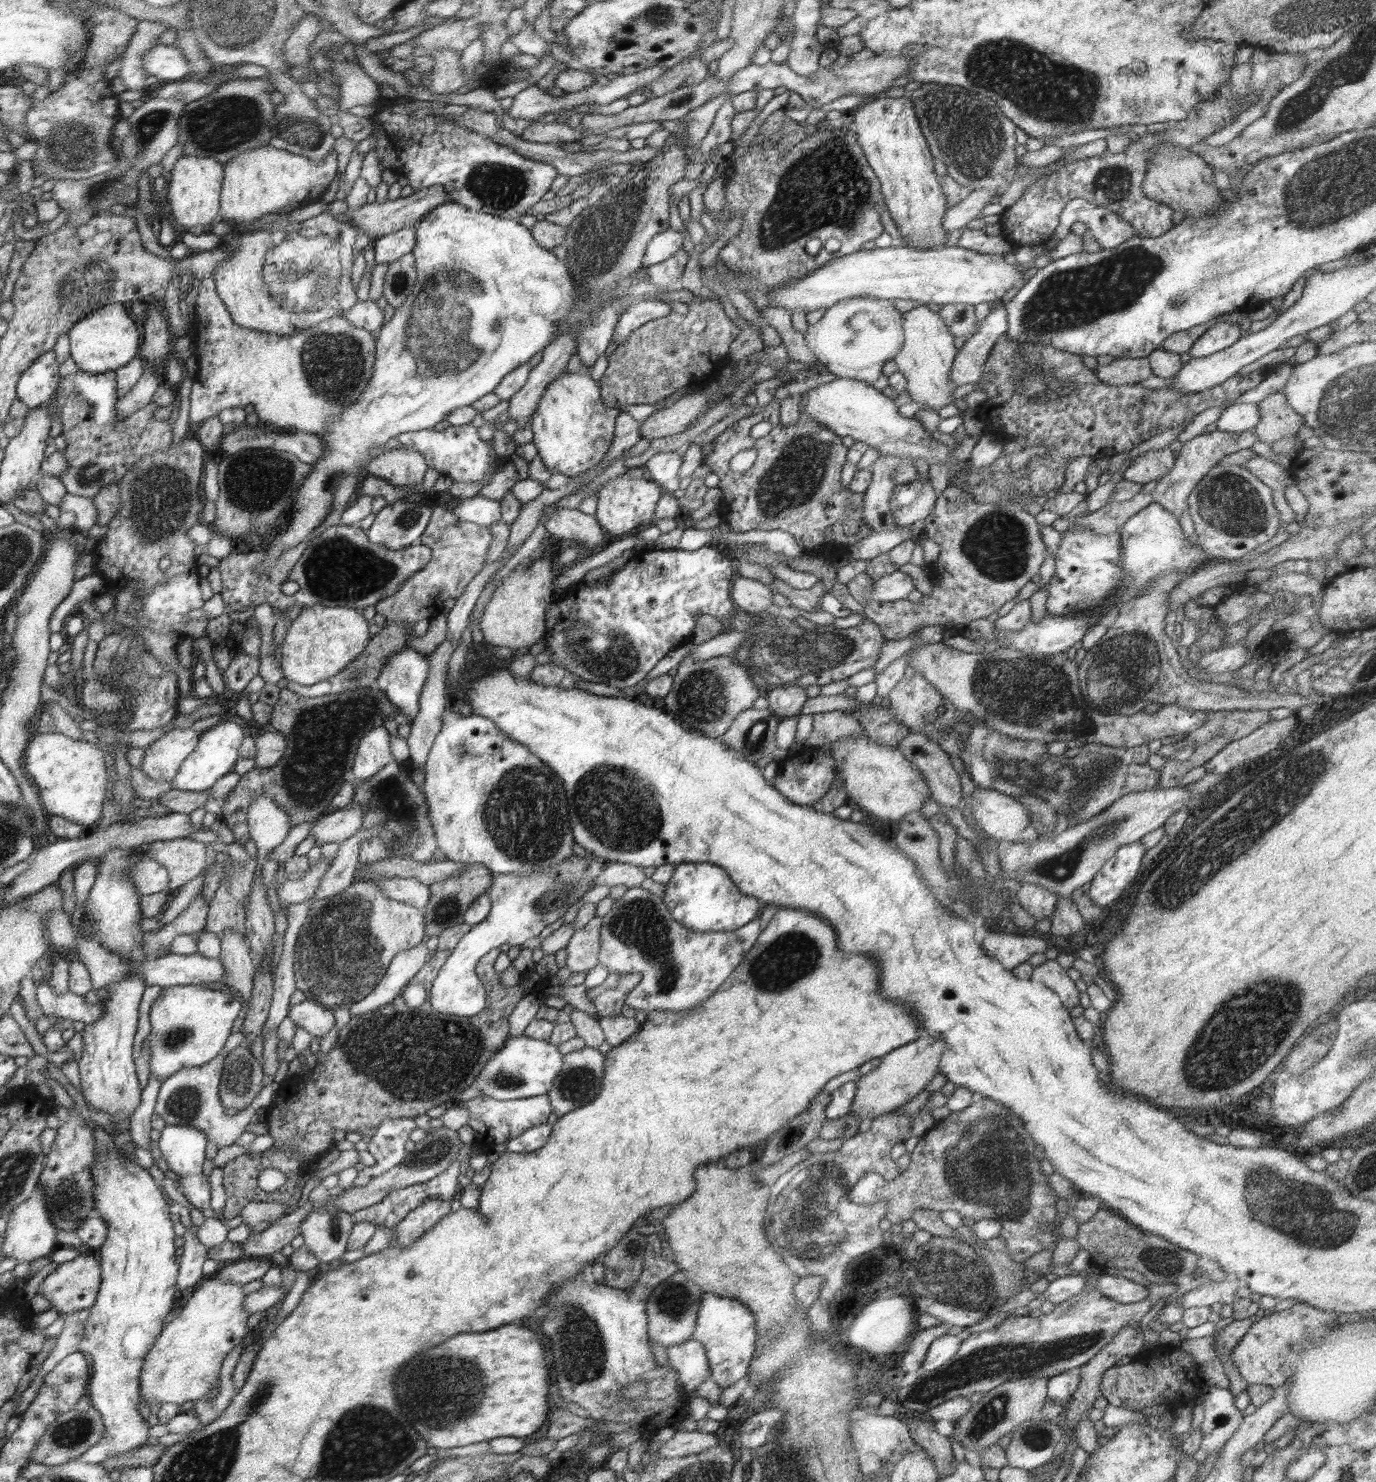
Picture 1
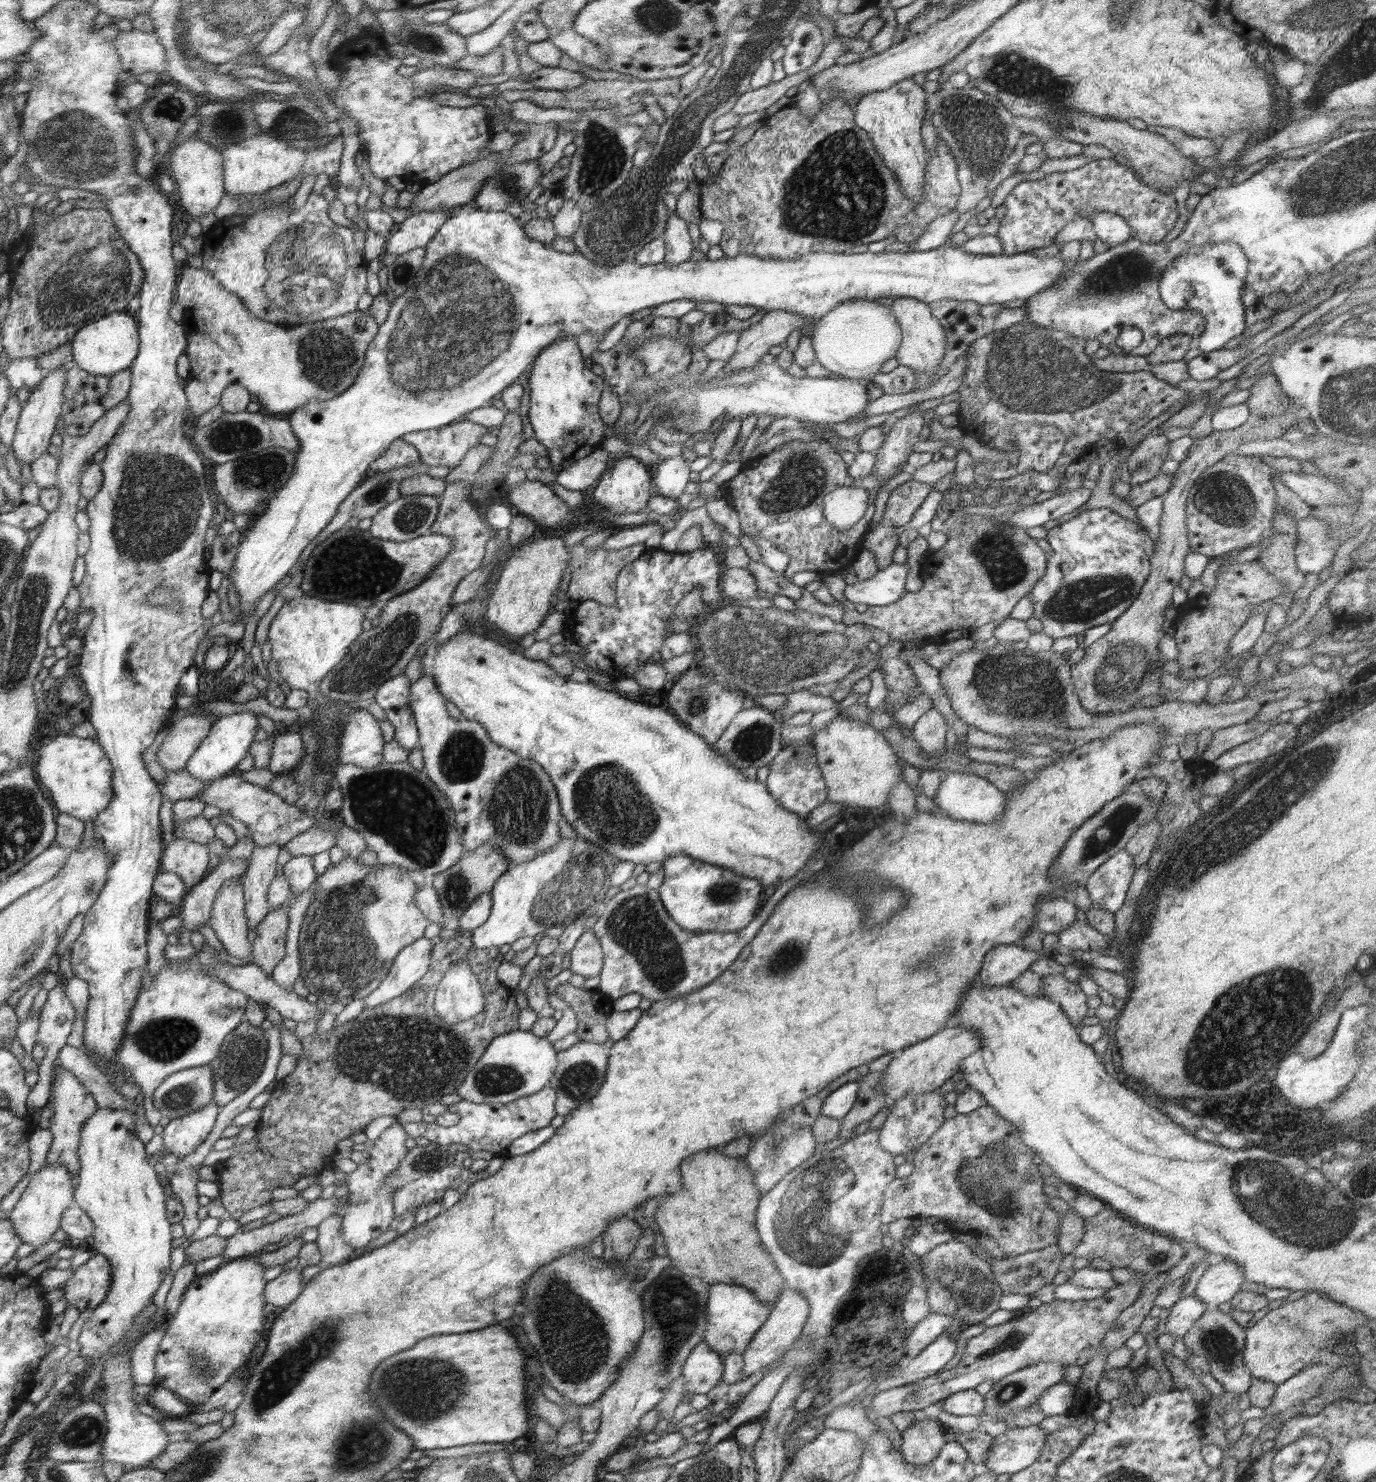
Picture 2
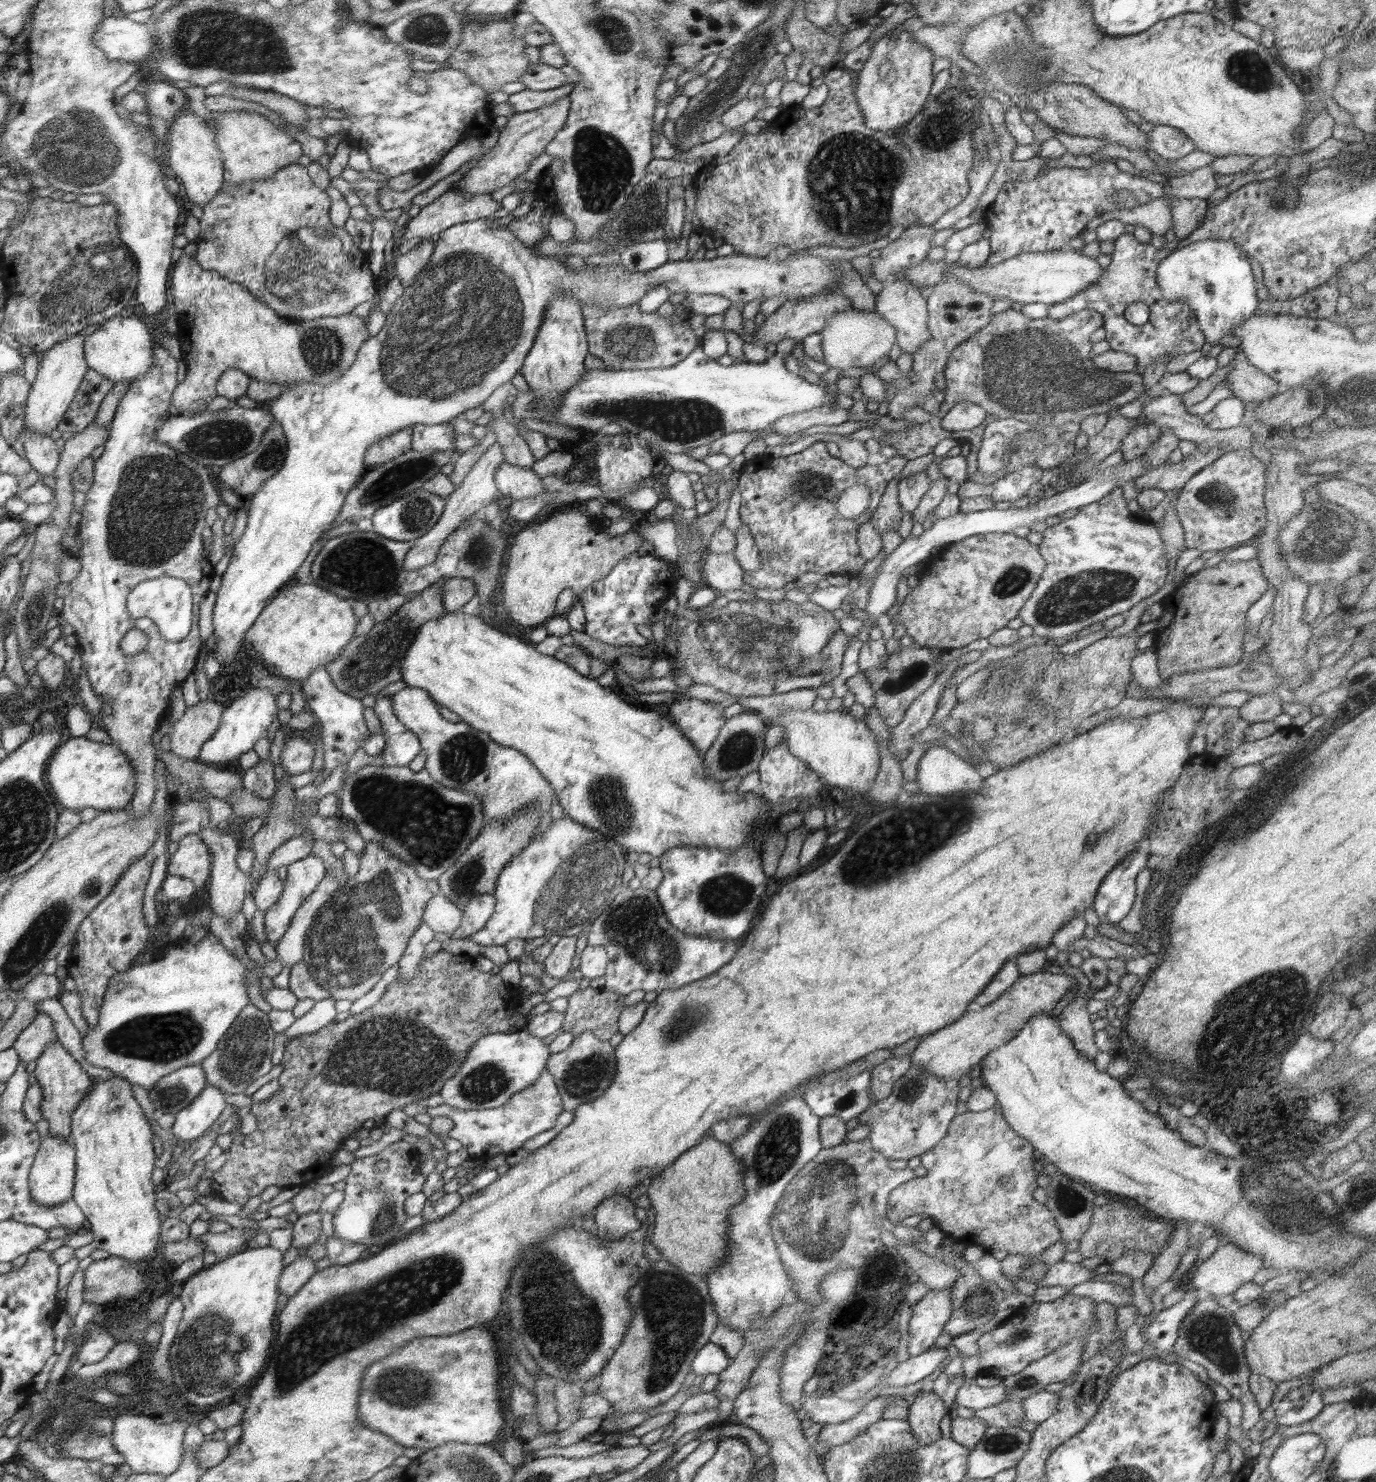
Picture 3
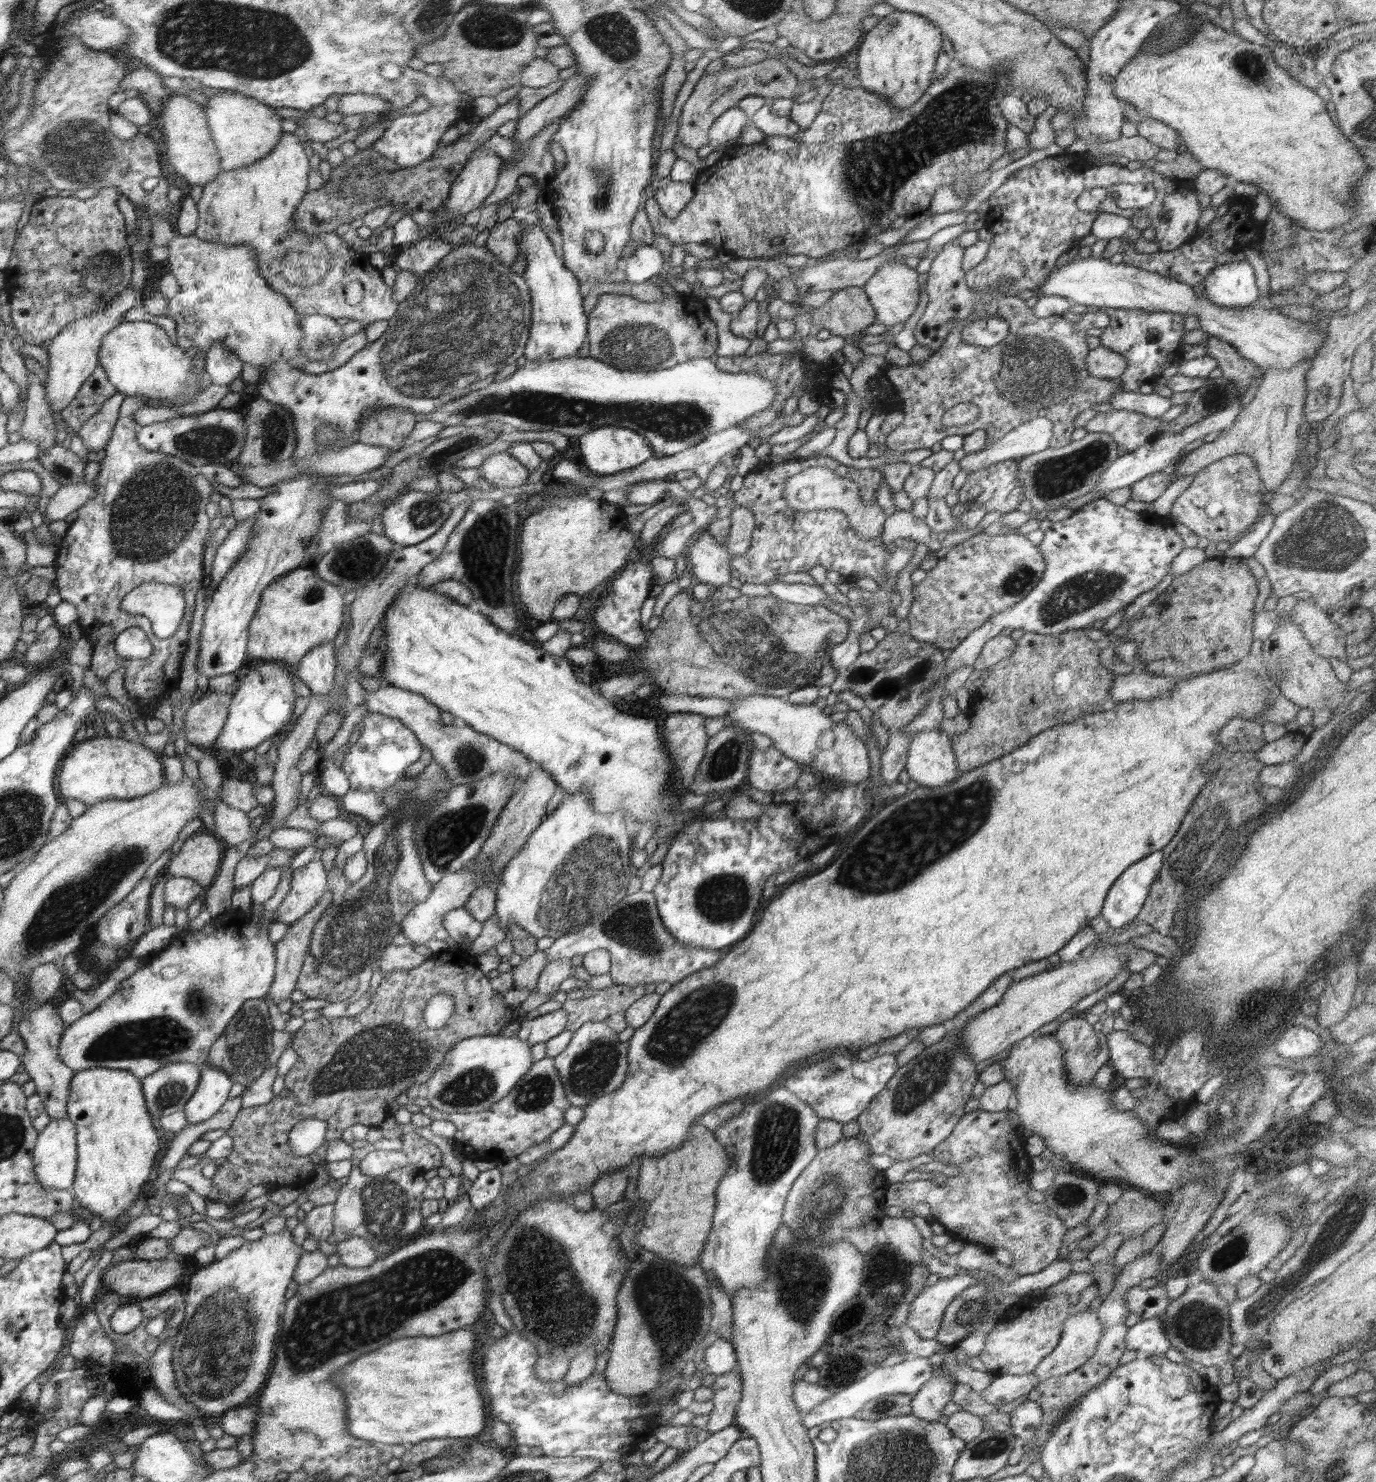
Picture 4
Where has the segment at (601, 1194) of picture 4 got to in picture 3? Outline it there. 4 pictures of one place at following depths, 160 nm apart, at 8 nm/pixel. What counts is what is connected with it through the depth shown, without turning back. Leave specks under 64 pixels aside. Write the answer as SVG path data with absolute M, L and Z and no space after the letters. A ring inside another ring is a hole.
M626 1194L614 1195L602 1201L593 1211L597 1235L602 1240L616 1240L628 1232L638 1230L643 1222L636 1217L634 1208L634 1203L630 1202Z

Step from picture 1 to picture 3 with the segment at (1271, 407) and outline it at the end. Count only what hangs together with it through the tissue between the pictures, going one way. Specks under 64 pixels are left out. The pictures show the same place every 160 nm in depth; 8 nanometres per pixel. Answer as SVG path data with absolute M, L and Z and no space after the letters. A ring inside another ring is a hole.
M1241 350L1229 364L1233 369L1225 378L1229 382L1226 387L1245 405L1248 402L1261 403L1282 391L1279 382L1254 366Z

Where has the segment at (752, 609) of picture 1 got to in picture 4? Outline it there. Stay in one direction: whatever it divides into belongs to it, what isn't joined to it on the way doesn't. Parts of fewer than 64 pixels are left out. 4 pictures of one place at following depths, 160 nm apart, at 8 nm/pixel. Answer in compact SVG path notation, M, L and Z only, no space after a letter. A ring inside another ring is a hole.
M708 530L703 534L684 552L688 557L691 576L714 588L729 585L732 578L729 564L733 556Z

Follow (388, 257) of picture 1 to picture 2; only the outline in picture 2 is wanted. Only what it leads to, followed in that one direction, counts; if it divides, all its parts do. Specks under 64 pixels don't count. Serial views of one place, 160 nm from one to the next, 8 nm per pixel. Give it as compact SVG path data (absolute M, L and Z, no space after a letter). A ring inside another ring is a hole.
M451 209L421 210L412 213L402 223L398 223L392 236L386 241L384 252L406 254L414 249L425 248L435 236L437 228L446 222Z

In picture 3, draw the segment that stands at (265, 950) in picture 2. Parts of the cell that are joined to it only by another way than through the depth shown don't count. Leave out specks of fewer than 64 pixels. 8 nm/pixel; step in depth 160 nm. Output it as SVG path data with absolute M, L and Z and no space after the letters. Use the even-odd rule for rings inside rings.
M312 854L287 866L287 878L283 893L264 914L266 941L275 948L284 937L294 914L303 902L317 890L318 883L325 878L327 870L322 858Z

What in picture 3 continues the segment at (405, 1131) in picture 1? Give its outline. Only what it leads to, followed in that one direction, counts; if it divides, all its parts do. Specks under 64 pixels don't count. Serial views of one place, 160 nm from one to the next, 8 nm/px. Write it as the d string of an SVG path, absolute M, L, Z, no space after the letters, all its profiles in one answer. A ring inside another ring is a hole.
M400 1140L385 1147L378 1155L354 1159L350 1166L351 1171L345 1178L344 1201L338 1207L333 1218L333 1236L346 1242L380 1247L387 1247L403 1239L406 1234L401 1233L401 1228L404 1221L408 1218L404 1210L404 1203L410 1196L423 1192L423 1184L426 1180L426 1176L419 1169L419 1152L412 1144ZM379 1160L387 1160L387 1170L382 1171L376 1168Z

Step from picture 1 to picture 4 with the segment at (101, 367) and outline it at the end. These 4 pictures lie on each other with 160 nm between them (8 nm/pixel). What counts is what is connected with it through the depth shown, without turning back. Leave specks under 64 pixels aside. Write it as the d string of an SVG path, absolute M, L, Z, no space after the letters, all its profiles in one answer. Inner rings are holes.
M147 321L121 322L105 336L100 348L100 366L105 369L106 376L117 387L117 392L127 396L148 395L155 405L181 407L182 404L193 402L200 394L201 384L197 382L197 369L193 359L186 357L187 350L182 346L174 346L164 329Z

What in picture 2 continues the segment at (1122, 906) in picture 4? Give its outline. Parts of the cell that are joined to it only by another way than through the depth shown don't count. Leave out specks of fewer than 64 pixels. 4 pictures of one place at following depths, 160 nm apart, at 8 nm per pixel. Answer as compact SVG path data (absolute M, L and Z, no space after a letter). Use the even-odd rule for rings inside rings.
M1124 848L1087 877L1083 883L1094 907L1117 913L1126 900L1135 869L1132 856Z

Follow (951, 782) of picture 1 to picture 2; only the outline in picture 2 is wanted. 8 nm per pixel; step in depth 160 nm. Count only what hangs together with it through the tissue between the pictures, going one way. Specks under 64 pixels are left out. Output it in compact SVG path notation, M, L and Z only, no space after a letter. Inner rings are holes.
M932 707L913 726L911 735L927 756L935 756L946 751L946 730L948 725L944 716Z

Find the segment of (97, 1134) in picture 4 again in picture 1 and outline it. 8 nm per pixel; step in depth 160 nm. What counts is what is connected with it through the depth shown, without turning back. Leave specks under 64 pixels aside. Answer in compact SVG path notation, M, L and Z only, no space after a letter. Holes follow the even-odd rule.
M119 1144L110 1153L100 1153L93 1166L94 1197L100 1217L104 1218L109 1228L105 1243L96 1251L102 1268L101 1288L97 1302L90 1308L85 1320L85 1331L77 1351L93 1360L93 1376L89 1382L91 1407L98 1410L105 1427L104 1438L90 1448L76 1461L98 1465L112 1456L122 1456L136 1448L142 1448L142 1442L148 1438L148 1424L140 1418L138 1398L140 1398L140 1373L145 1356L153 1347L162 1330L162 1322L174 1306L174 1298L178 1294L178 1260L174 1246L174 1230L172 1220L168 1216L167 1194L158 1186L146 1170L142 1170L134 1162L134 1155L121 1152Z

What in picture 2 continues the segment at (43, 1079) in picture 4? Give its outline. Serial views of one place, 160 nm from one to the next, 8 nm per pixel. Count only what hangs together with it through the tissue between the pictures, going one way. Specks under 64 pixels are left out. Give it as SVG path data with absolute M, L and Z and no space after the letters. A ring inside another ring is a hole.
M54 1062L52 1074L53 1072L57 1072L57 1076L56 1080L51 1077L51 1085L54 1085L54 1091L52 1091L52 1101L48 1104L54 1110L49 1127L53 1134L53 1141L47 1156L47 1164L65 1164L69 1172L72 1173L75 1183L81 1170L81 1131L84 1130L85 1122L100 1106L97 1104L93 1093L85 1087L84 1083L70 1071L66 1071L62 1065L56 1066L56 1062Z

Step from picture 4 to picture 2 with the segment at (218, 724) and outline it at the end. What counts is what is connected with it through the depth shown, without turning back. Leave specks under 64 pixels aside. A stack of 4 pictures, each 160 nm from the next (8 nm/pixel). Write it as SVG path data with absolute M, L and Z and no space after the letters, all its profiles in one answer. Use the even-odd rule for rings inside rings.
M206 714L182 718L161 742L157 750L159 763L172 772L184 769L200 744L209 736L216 720L218 718Z

